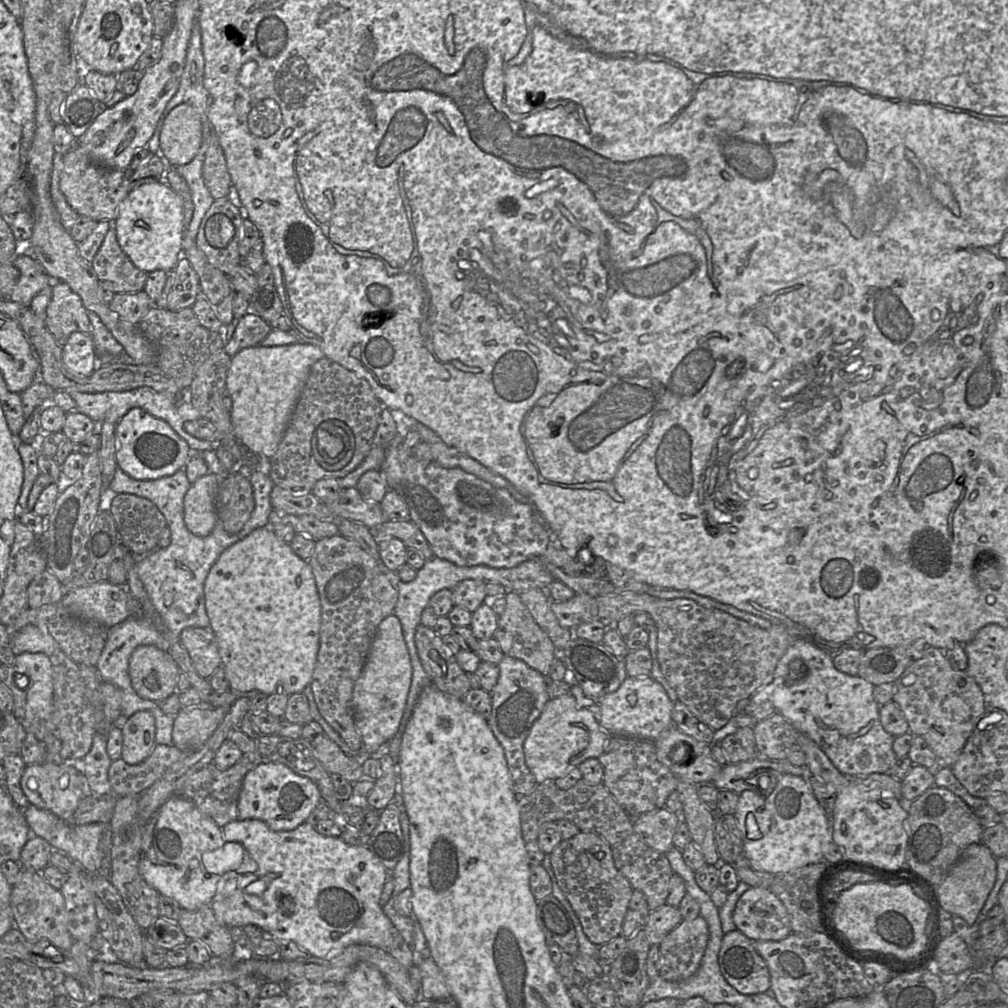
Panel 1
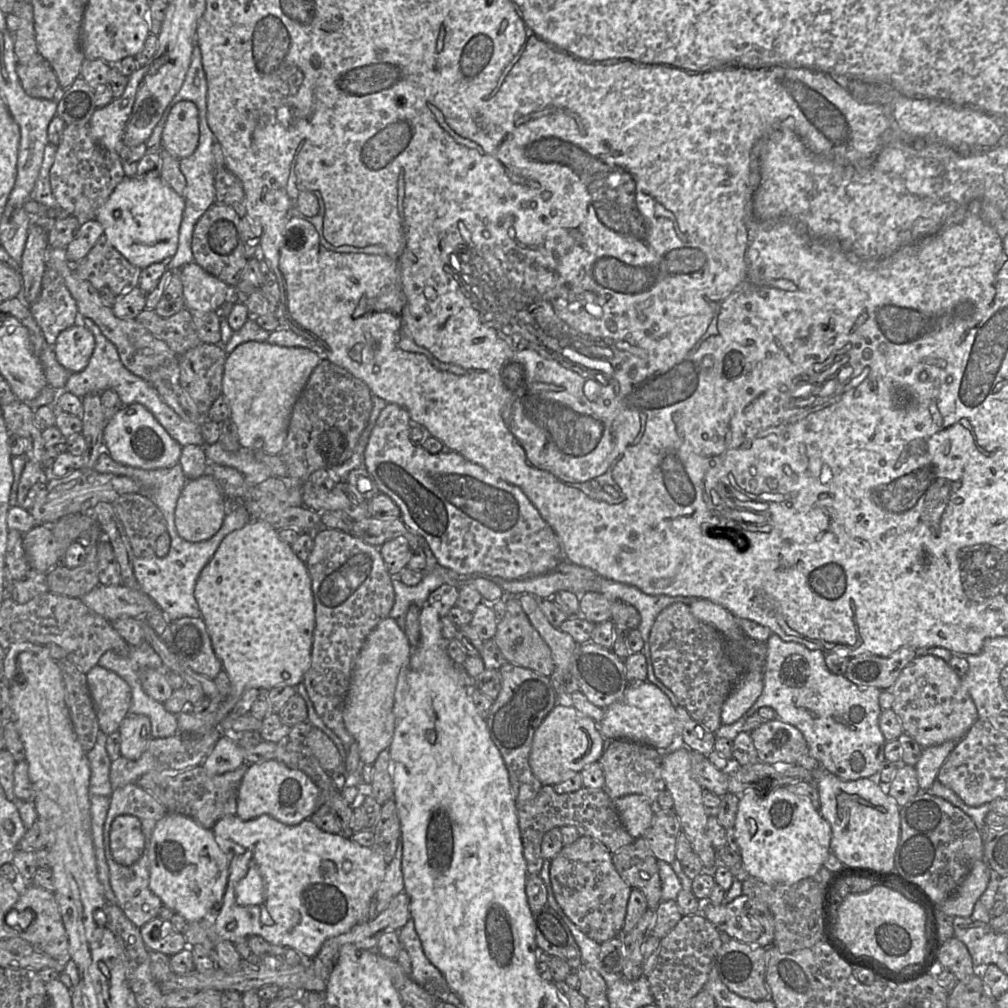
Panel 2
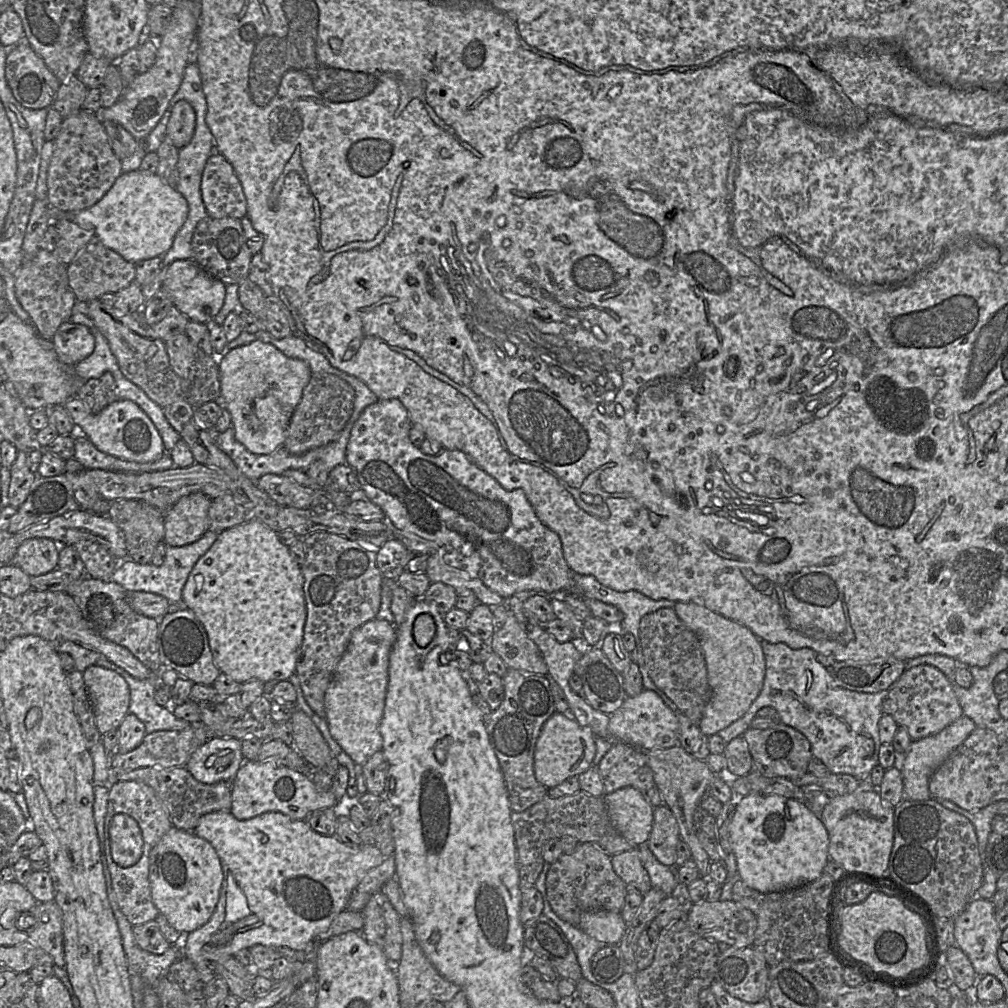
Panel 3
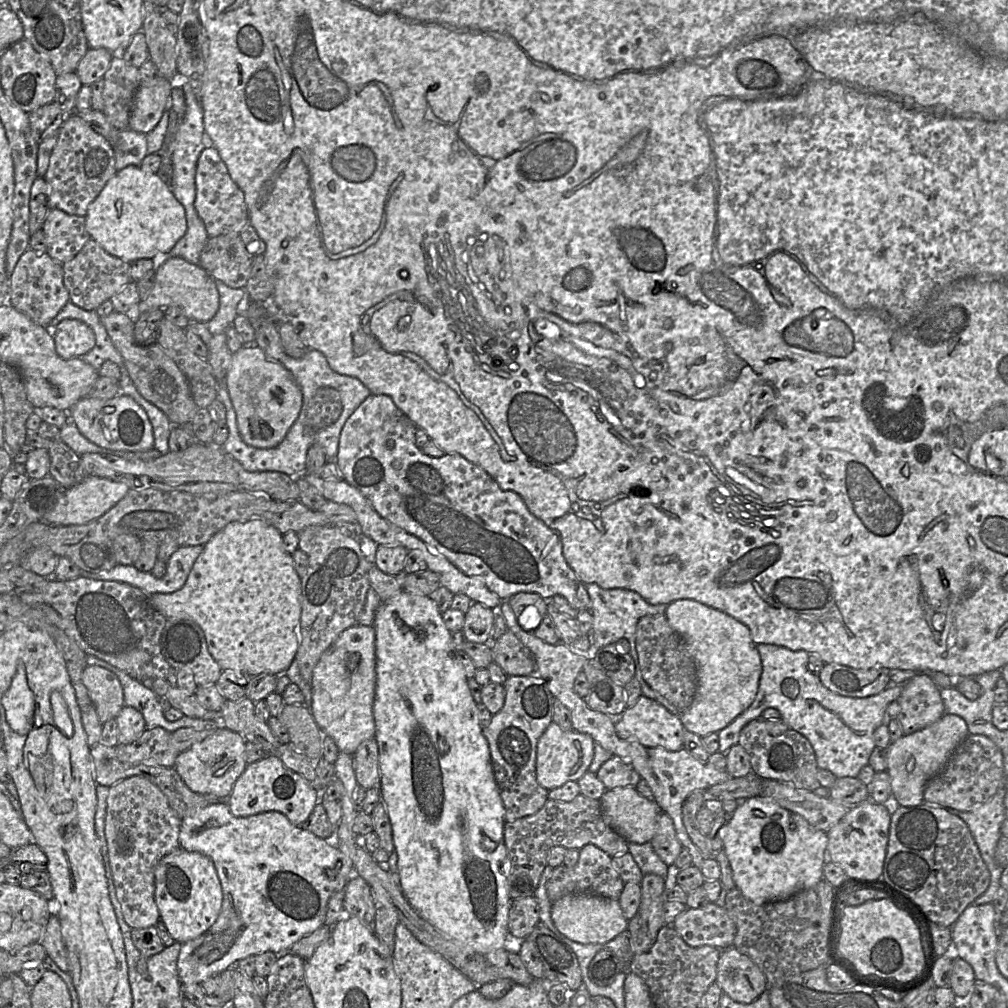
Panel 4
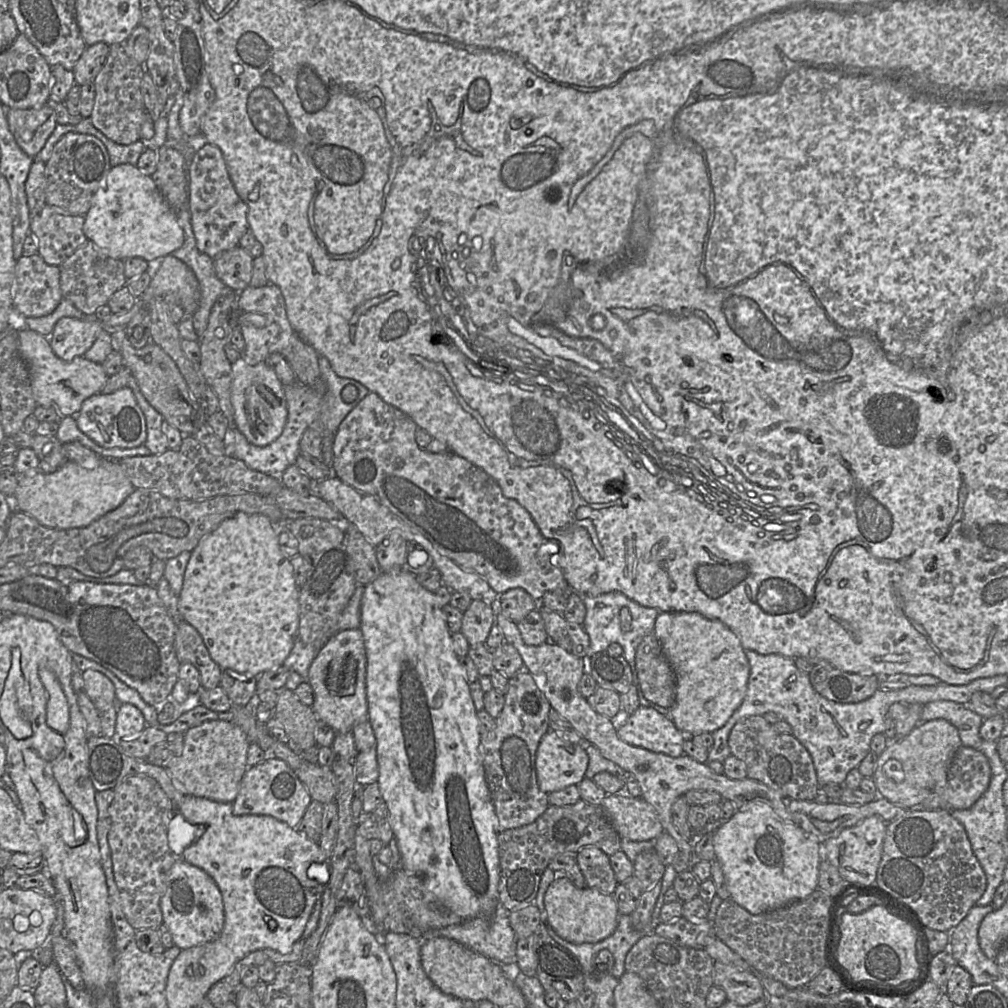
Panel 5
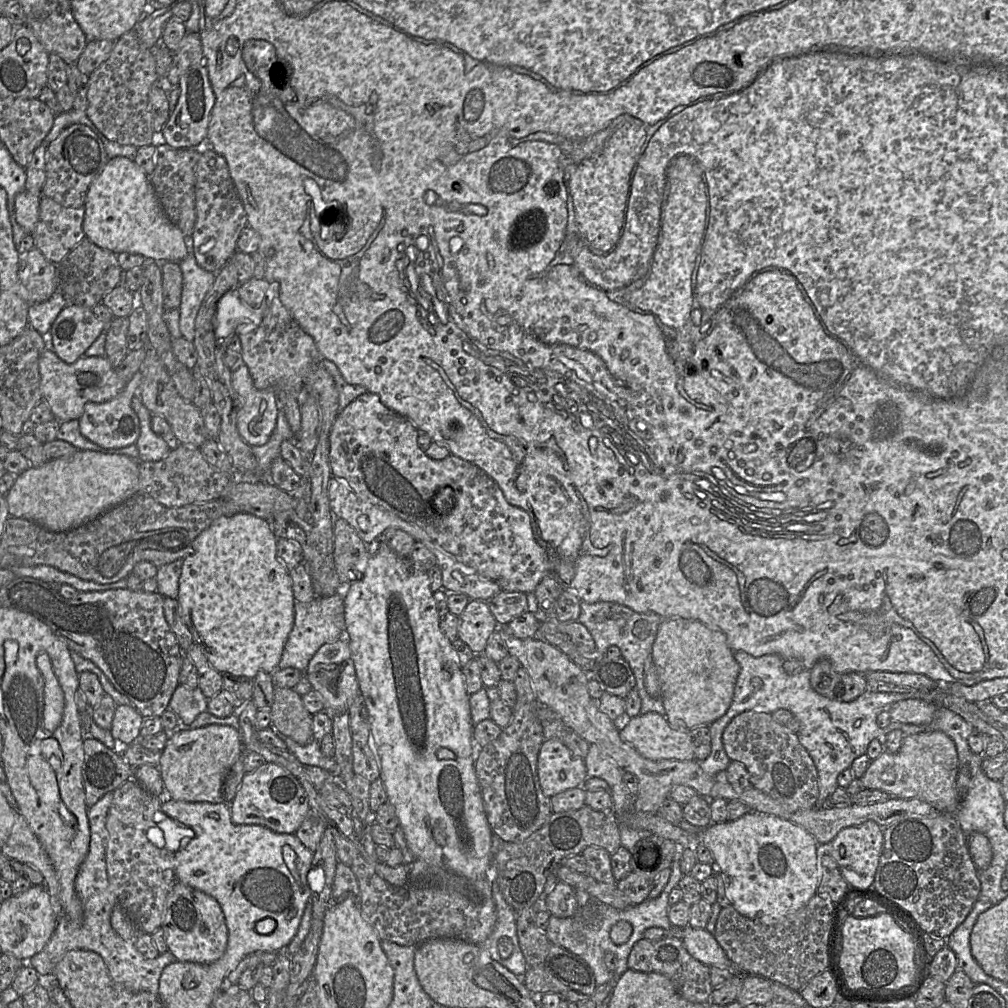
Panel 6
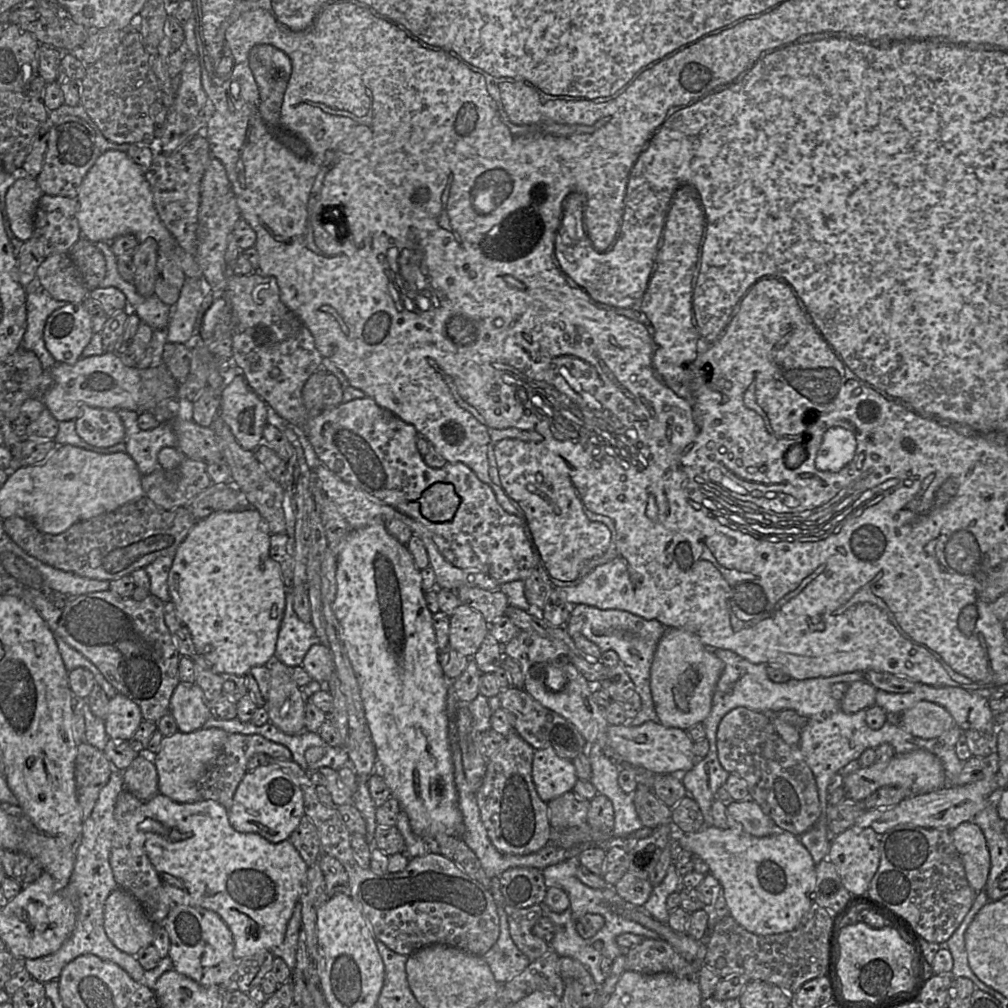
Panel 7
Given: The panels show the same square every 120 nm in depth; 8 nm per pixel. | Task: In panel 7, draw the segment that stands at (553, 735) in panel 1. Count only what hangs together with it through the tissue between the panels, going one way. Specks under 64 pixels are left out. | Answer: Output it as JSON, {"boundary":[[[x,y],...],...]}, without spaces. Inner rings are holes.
{"boundary":[[[546,748],[534,752],[532,780],[540,799],[547,803],[572,791],[578,778],[571,760],[559,757],[552,748]]]}

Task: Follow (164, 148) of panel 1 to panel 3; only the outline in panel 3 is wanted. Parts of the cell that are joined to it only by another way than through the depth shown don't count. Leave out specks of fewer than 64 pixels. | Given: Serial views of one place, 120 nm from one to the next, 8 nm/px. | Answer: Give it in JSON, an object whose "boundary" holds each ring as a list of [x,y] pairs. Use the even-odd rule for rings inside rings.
{"boundary":[[[179,100],[172,109],[167,124],[168,136],[177,149],[181,149],[191,141],[196,126],[196,112],[186,100]]]}

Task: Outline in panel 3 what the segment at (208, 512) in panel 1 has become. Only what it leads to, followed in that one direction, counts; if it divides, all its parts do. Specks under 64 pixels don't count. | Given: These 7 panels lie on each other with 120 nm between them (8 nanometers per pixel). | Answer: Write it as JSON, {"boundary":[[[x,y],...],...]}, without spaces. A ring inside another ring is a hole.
{"boundary":[[[200,492],[181,497],[165,512],[164,543],[180,547],[202,538],[209,530],[208,511],[211,500]]]}

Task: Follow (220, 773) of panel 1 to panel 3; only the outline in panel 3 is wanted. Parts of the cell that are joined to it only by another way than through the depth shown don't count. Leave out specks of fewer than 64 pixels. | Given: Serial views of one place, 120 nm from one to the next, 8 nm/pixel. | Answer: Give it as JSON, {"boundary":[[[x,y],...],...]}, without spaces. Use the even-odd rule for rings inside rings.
{"boundary":[[[143,767],[131,771],[109,770],[108,789],[117,781],[137,781],[150,786],[165,805],[173,827],[184,831],[194,831],[200,818],[208,813],[229,811],[232,805],[232,781],[204,784],[197,781],[186,767],[170,769]]]}

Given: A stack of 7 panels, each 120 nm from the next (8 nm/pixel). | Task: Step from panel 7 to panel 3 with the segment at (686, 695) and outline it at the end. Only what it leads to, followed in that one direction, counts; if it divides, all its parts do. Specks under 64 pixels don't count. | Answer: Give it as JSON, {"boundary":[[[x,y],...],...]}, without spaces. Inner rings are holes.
{"boundary":[[[680,601],[675,603],[673,609],[682,623],[698,637],[704,654],[711,697],[698,727],[709,737],[744,716],[760,694],[765,676],[761,641],[744,625],[702,604]]]}

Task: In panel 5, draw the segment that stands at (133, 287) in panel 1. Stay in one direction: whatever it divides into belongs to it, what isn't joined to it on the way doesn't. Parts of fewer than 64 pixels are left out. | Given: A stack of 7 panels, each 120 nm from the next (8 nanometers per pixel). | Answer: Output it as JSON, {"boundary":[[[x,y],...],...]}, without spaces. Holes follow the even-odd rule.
{"boundary":[[[88,239],[58,267],[60,287],[64,299],[69,300],[84,314],[92,315],[98,307],[106,305],[109,298],[125,286],[127,281],[123,260],[108,256]]]}

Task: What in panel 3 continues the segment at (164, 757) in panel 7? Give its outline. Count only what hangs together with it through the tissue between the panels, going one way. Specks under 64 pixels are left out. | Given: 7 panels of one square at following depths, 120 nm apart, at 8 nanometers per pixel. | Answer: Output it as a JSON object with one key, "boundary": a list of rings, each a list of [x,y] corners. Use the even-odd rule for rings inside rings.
{"boundary":[[[214,737],[191,755],[185,767],[197,781],[214,784],[232,781],[244,761],[241,740]]]}

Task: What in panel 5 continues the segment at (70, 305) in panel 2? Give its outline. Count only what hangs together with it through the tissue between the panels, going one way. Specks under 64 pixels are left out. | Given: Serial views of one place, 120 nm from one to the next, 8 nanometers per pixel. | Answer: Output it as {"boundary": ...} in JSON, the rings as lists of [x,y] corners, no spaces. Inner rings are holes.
{"boundary":[[[38,254],[23,255],[16,262],[13,307],[24,317],[43,317],[51,314],[63,299],[58,266],[47,264]]]}

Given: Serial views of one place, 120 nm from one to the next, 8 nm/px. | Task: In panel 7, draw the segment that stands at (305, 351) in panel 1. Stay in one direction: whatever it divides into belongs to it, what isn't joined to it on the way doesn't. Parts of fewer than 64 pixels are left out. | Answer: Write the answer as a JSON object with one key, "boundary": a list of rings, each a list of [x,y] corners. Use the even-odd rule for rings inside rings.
{"boundary":[[[238,375],[221,395],[219,416],[230,427],[238,443],[247,451],[255,451],[264,443],[263,429],[268,423],[269,406],[250,388],[244,375]]]}

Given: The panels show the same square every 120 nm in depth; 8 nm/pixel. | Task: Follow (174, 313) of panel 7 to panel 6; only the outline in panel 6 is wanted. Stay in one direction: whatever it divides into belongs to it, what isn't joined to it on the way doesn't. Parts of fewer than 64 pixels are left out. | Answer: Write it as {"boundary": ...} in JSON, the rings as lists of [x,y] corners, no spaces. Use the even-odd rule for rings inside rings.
{"boundary":[[[184,236],[184,238],[188,254],[179,262],[183,275],[179,328],[182,337],[193,342],[195,320],[202,301],[215,281],[216,273],[199,266],[194,255],[193,237]]]}

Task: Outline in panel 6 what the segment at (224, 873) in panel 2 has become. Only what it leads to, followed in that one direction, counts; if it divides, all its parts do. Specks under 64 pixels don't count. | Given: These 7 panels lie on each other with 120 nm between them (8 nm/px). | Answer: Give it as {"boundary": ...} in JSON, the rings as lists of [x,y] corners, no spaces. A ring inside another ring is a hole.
{"boundary":[[[179,881],[168,894],[162,928],[169,952],[180,962],[209,964],[220,959],[227,948],[228,929],[218,901]]]}

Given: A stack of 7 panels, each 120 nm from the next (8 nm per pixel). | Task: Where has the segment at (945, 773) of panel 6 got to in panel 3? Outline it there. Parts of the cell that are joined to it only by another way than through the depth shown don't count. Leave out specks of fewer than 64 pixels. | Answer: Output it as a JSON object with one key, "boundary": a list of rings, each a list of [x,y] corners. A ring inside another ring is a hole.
{"boundary":[[[963,715],[938,733],[914,740],[902,762],[901,773],[904,786],[905,799],[928,800],[931,798],[929,792],[929,780],[932,774],[949,757],[952,751],[963,743],[966,738],[976,729],[974,721]]]}

